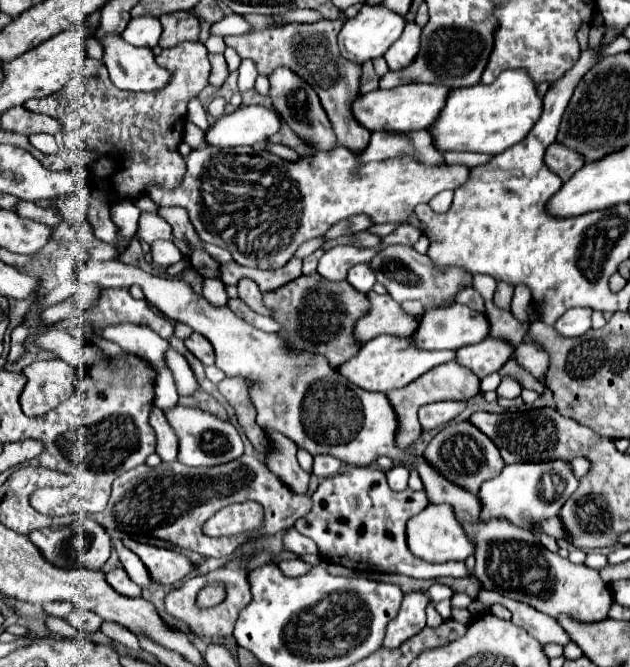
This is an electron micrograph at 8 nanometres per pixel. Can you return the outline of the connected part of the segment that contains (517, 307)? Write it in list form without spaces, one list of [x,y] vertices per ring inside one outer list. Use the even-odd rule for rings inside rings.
[[[525,285],[515,287],[511,311],[513,311],[515,317],[517,317],[521,323],[525,323],[525,325],[531,323],[531,321],[527,321],[527,315],[523,315],[523,311],[527,311],[527,305],[531,305],[531,293],[529,293],[529,289],[527,289]]]

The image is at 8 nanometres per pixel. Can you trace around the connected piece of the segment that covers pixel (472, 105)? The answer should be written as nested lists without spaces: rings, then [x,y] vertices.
[[[523,69],[501,73],[491,85],[473,85],[451,89],[439,119],[429,125],[429,135],[437,151],[477,151],[499,155],[517,145],[535,125],[543,111],[543,101],[537,97],[537,87]]]

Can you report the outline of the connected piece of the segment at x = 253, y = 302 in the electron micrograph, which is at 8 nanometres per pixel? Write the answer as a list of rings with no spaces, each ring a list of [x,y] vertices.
[[[243,277],[243,279],[237,283],[237,293],[239,293],[239,299],[243,299],[255,313],[269,315],[269,311],[263,307],[261,293],[259,293],[259,287],[255,285],[255,281]]]

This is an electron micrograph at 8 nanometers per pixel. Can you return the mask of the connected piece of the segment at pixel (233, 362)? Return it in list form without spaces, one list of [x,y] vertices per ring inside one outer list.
[[[101,261],[93,265],[93,281],[99,287],[115,289],[139,285],[145,293],[145,299],[165,317],[181,321],[207,337],[215,349],[215,365],[227,377],[243,375],[255,381],[251,399],[257,409],[257,423],[283,433],[295,441],[299,449],[305,449],[311,455],[327,453],[347,465],[357,467],[367,467],[381,455],[401,463],[413,459],[409,449],[397,449],[393,443],[397,421],[385,393],[369,393],[351,385],[329,367],[325,357],[287,349],[277,333],[263,333],[239,319],[227,305],[217,307],[209,303],[183,279],[153,275],[121,261]]]

